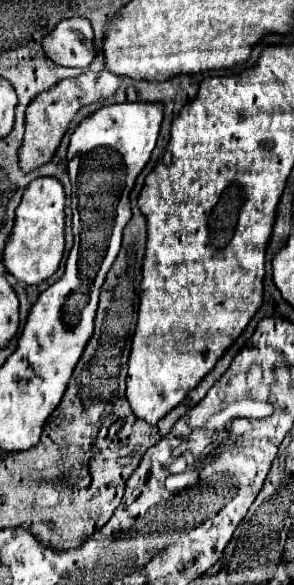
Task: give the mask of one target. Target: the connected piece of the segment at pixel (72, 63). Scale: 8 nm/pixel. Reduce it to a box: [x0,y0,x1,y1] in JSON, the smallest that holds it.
[42,17,94,69]

